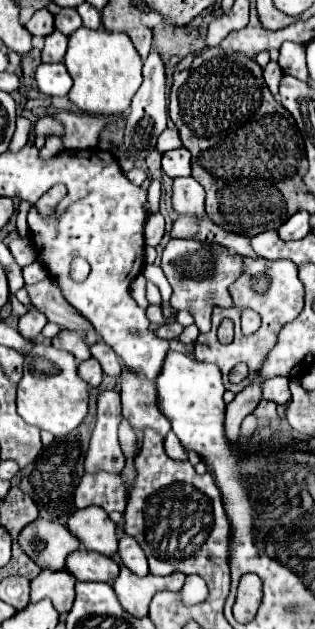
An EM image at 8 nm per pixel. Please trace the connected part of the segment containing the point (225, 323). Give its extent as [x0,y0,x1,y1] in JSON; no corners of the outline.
[218,320,233,344]

